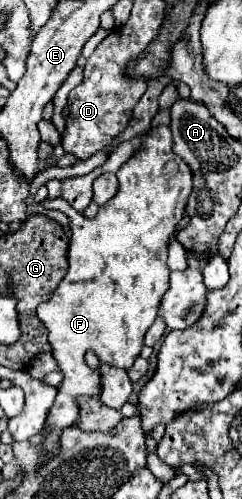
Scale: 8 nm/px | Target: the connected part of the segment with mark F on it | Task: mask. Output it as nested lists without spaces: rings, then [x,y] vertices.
[[[152,128],[132,158],[120,166],[116,178],[116,196],[100,206],[92,220],[78,214],[70,204],[64,204],[62,198],[42,202],[42,206],[60,210],[70,218],[68,274],[52,298],[38,306],[38,318],[50,332],[52,356],[64,374],[46,424],[50,432],[44,448],[50,456],[58,452],[62,428],[76,424],[76,396],[100,394],[100,376],[84,362],[84,354],[94,350],[102,362],[124,370],[130,368],[142,350],[146,330],[158,316],[160,300],[170,288],[170,268],[166,264],[168,242],[176,234],[192,192],[192,172],[174,154],[170,128]]]

